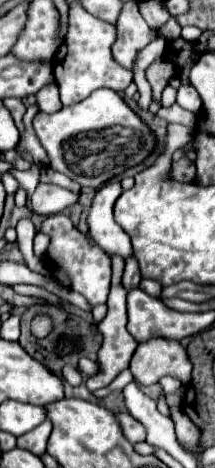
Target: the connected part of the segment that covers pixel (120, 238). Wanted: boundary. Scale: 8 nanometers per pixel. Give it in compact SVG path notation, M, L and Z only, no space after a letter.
M109 181L105 183L91 205L89 211L89 235L107 255L125 255L131 253L131 241L127 233L113 219L113 205L121 195L121 183Z

